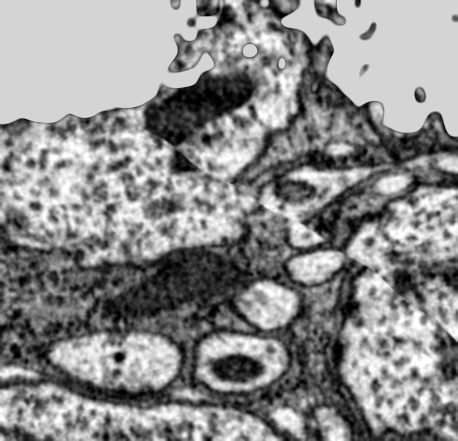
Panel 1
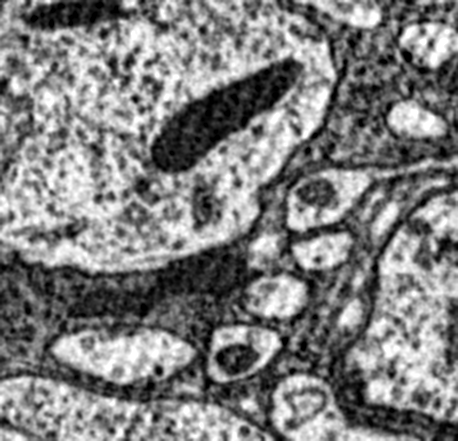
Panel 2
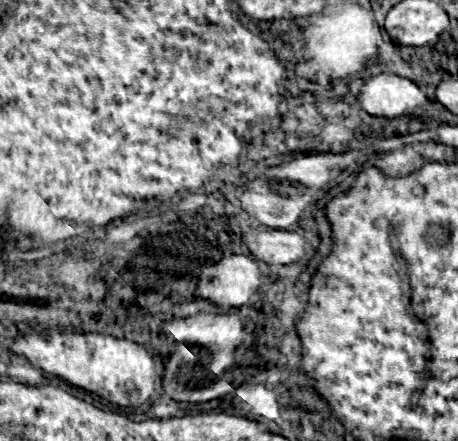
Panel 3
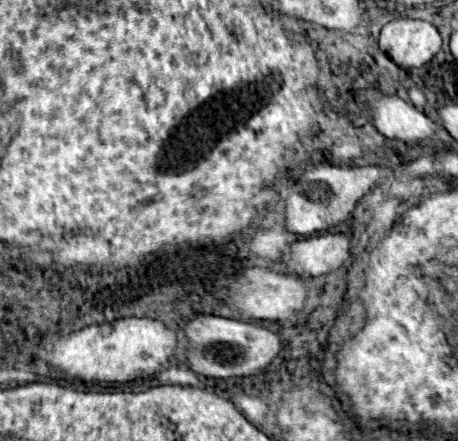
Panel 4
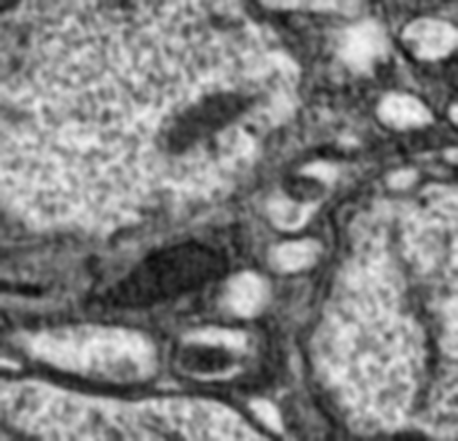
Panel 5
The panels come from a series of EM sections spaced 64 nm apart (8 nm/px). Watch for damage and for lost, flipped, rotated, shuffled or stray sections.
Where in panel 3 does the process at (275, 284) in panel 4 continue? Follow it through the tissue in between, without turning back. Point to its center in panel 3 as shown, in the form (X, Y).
(231, 282)

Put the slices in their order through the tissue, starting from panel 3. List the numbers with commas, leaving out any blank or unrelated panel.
3, 5, 1, 4, 2

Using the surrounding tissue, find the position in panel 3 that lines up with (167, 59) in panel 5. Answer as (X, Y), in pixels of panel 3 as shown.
(163, 58)

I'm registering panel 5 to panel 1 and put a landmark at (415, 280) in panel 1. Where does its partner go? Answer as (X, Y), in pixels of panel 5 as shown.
(438, 297)

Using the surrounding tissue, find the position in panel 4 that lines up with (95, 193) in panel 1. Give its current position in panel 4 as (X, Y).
(83, 186)

